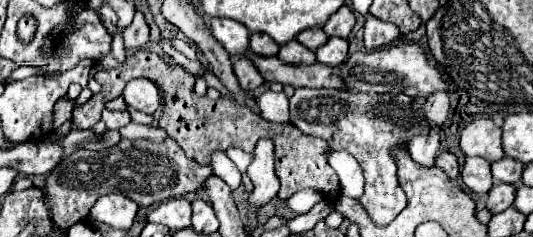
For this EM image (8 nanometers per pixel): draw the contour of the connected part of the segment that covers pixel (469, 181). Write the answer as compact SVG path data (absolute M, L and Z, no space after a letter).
M466 157L462 167L462 181L474 193L488 193L492 189L490 163L482 157Z

